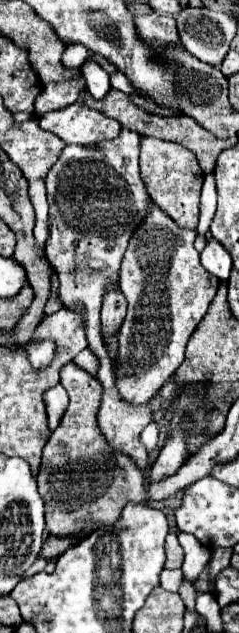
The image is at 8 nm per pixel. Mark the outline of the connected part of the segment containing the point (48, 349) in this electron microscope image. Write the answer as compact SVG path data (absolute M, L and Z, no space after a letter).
M41 341L41 343L31 343L27 345L27 353L29 353L29 361L33 367L45 367L51 363L53 353L55 353L55 345L51 341Z

